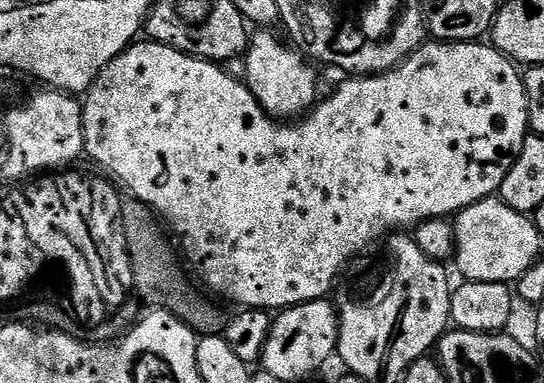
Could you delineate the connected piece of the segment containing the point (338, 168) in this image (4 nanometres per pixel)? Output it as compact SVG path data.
M138 40L98 73L84 95L84 150L107 170L107 175L115 174L110 176L119 183L122 181L133 197L149 206L167 227L170 225L174 229L173 237L176 242L178 237L177 245L180 250L182 245L184 258L186 253L185 261L190 261L198 269L199 276L215 290L215 295L223 294L228 301L239 302L237 305L242 308L281 312L288 306L326 298L329 290L331 293L335 289L336 279L347 269L351 259L371 244L377 243L387 232L413 228L419 222L429 222L432 218L449 219L457 215L458 211L501 191L504 176L512 168L514 157L528 137L528 102L519 67L495 50L493 45L481 46L482 44L478 40L427 41L400 65L384 74L347 77L347 82L340 83L331 92L330 98L323 97L301 120L279 120L267 114L256 96L252 96L245 81L238 79L237 82L232 75L222 71L225 69L221 65L204 58L194 58L159 42Z

